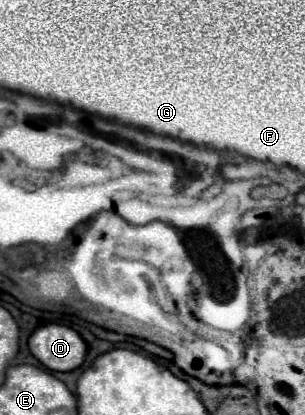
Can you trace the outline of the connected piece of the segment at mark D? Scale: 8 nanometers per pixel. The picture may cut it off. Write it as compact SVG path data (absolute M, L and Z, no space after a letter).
M46 324L28 338L32 356L48 370L70 372L76 370L86 356L86 344L78 332L62 324Z

